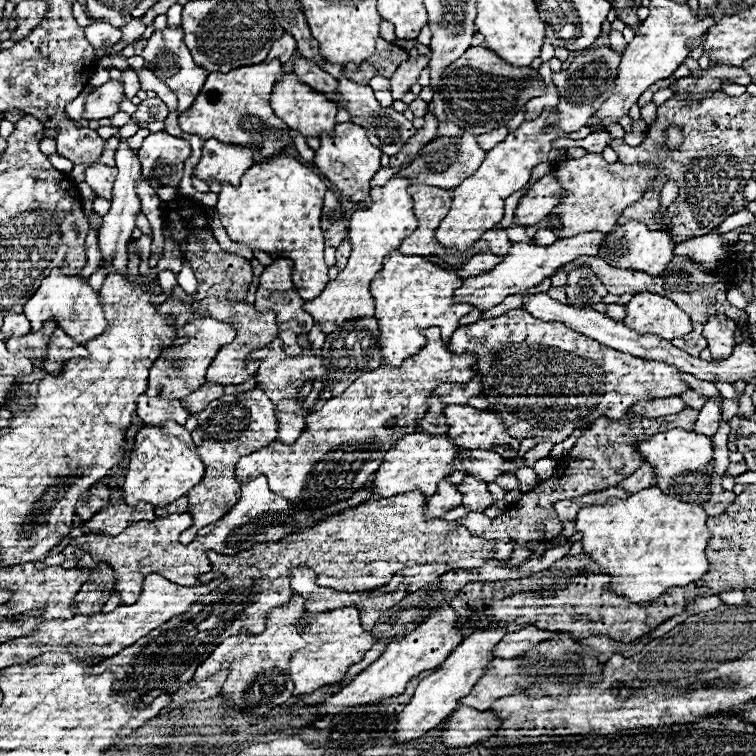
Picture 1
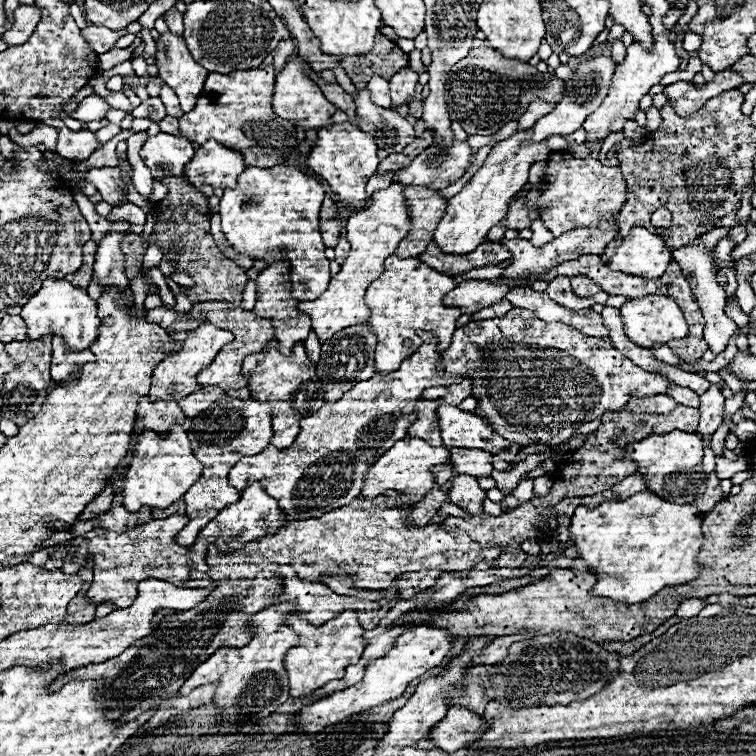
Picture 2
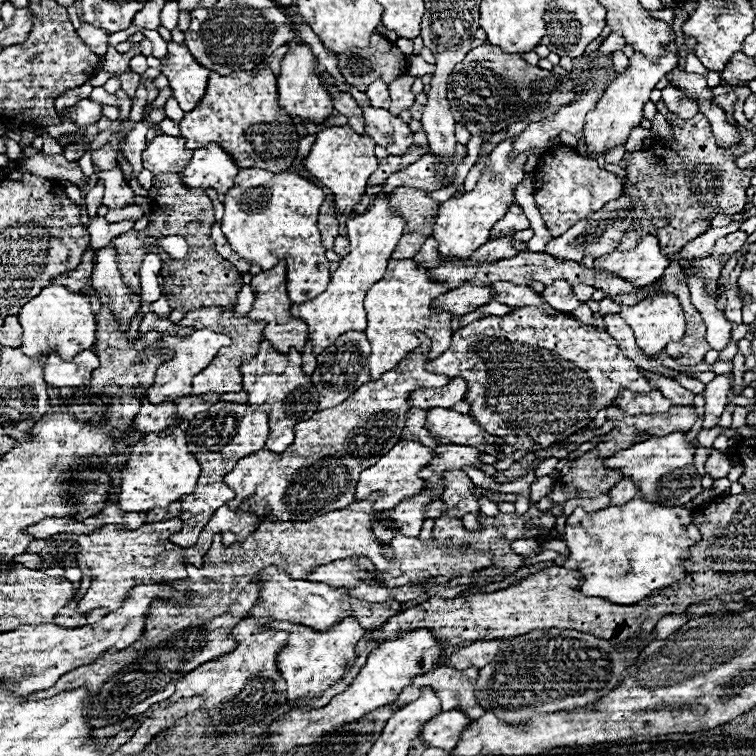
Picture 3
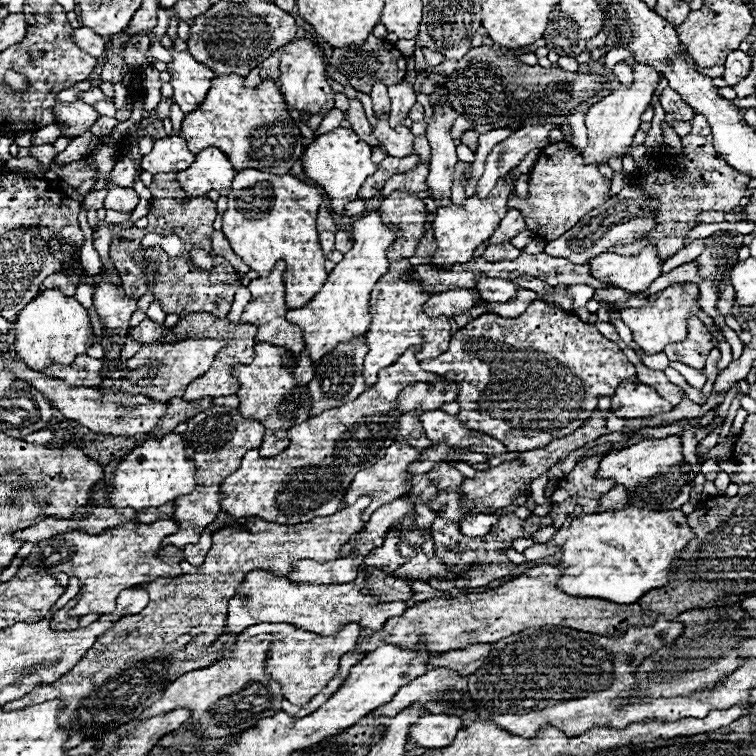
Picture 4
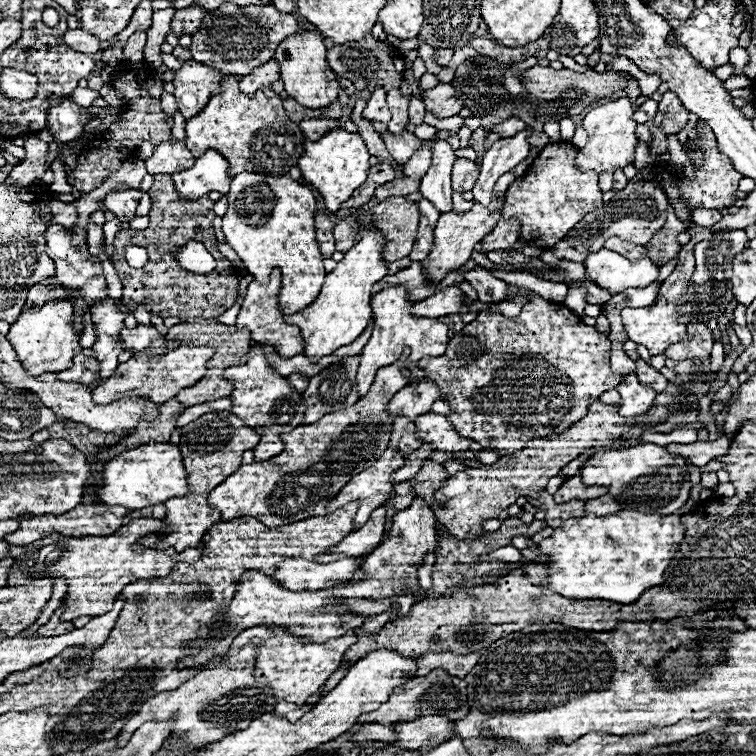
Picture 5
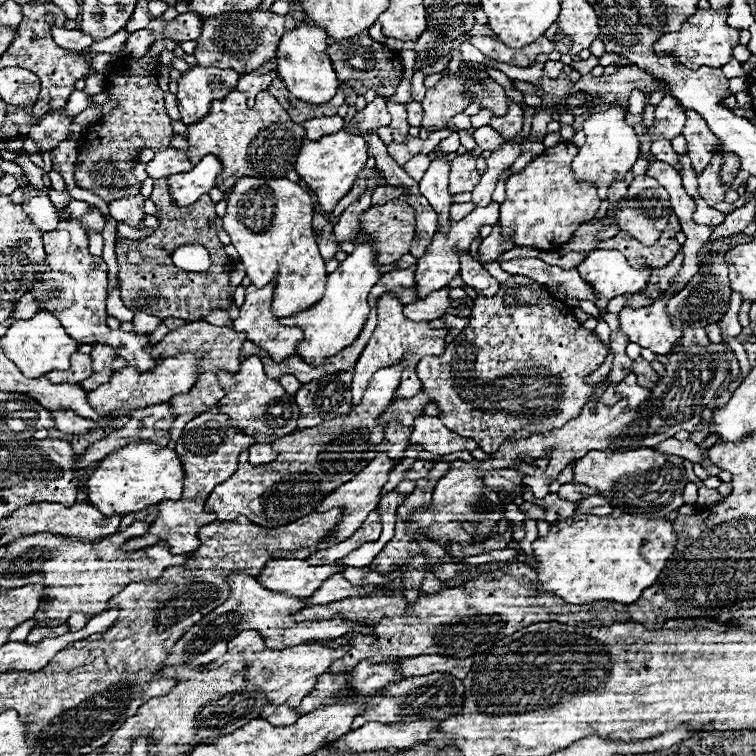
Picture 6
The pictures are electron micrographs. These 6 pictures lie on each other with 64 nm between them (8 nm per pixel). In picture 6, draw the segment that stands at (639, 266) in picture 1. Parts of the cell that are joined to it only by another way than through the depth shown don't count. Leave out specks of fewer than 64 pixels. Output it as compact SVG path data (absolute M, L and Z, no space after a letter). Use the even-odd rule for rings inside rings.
M594 250L576 266L576 270L598 292L596 306L600 310L616 296L642 290L652 276L652 268L644 266L634 270L618 250Z

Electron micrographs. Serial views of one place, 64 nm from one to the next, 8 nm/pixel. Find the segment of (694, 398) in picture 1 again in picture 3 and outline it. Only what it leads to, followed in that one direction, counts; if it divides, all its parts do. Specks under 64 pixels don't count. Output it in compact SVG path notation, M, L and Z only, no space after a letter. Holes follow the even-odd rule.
M644 372L644 376L648 376L648 380L652 380L656 384L656 388L668 396L676 406L694 406L694 394L686 388L682 388L678 382L674 382L672 378L654 374L654 372Z

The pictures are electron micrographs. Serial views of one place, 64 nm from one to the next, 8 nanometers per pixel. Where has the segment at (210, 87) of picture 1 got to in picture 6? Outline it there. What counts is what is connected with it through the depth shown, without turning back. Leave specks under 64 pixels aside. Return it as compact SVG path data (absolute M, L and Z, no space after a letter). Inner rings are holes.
M234 88L224 100L212 102L212 108L204 120L188 126L188 142L188 156L194 164L208 152L218 156L218 160L224 164L224 172L220 172L220 190L228 194L240 176L286 178L286 174L294 170L300 146L304 142L304 128L288 118L286 110L268 90L262 90L254 108L248 108L246 96Z

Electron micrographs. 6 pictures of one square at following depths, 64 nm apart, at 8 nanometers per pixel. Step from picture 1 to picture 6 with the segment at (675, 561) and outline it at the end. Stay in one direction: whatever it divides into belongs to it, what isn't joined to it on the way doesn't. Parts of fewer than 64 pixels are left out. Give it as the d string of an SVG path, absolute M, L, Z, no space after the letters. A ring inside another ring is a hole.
M578 514L574 518L566 518L566 520L560 520L556 522L554 526L550 526L550 532L542 538L538 538L534 542L534 556L536 556L536 572L538 572L538 588L542 592L552 592L564 600L568 600L568 604L588 604L588 602L596 602L596 600L610 600L610 602L620 602L620 604L632 604L636 602L642 592L650 586L656 584L660 572L664 570L668 558L672 556L674 552L674 546L676 546L676 532L672 530L672 520L668 518L660 518L660 520L648 520L644 518L642 514L620 514L618 518L613 516L594 516L594 514Z

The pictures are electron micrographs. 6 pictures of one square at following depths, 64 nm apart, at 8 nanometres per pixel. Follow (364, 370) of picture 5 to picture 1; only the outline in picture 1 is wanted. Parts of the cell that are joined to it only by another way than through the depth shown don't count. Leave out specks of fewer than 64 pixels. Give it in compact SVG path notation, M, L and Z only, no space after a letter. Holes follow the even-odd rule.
M398 250L390 252L370 286L376 302L376 318L380 324L382 362L400 366L404 358L420 352L426 344L426 338L420 334L420 330L430 326L438 326L442 330L442 338L446 342L450 340L454 330L460 326L460 318L474 310L470 304L454 302L454 290L460 288L460 284L460 276L430 262L424 256L406 256Z

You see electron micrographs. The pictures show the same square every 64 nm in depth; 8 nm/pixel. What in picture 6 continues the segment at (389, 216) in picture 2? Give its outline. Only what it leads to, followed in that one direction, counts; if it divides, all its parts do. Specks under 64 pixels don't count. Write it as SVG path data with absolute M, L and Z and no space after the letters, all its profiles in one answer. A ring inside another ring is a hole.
M368 240L366 244L356 246L354 252L348 254L348 258L342 260L332 274L328 274L326 292L322 300L318 300L312 308L304 312L298 312L288 318L280 318L280 324L298 326L304 330L304 340L298 344L298 354L304 360L308 360L308 364L320 366L326 358L334 356L336 352L350 346L358 338L370 314L366 296L370 288L376 284L376 280L380 280L380 276L382 276L382 270L380 270L380 264L376 262L376 250L372 246L372 240Z

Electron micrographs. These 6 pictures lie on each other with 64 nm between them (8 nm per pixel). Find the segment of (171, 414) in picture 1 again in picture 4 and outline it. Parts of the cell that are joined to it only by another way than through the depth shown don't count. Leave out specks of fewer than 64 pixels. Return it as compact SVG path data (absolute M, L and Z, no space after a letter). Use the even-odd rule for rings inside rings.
M10 364L10 368L12 368L14 376L20 376L20 378L28 380L32 386L40 388L44 392L46 400L50 400L50 404L54 408L58 408L64 418L74 420L74 422L82 424L84 428L98 432L98 434L128 434L128 436L150 434L166 414L168 404L156 404L156 402L148 400L146 396L132 396L132 394L124 394L124 392L108 396L108 394L102 394L98 388L70 386L66 382L48 378L42 372L32 372L22 364ZM128 408L132 408L132 412L128 412Z

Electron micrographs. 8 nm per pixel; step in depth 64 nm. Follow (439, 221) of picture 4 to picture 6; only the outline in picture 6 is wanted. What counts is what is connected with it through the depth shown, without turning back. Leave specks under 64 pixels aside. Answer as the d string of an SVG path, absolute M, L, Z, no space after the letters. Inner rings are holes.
M490 202L484 208L476 206L466 218L462 218L458 222L450 220L450 228L446 232L438 230L434 234L434 238L428 246L428 252L418 260L418 268L416 268L416 292L420 292L420 298L448 286L450 280L460 274L460 252L470 252L470 244L480 234L482 226L486 226L486 224L494 226L498 222L498 206L500 204L496 204L496 202Z

